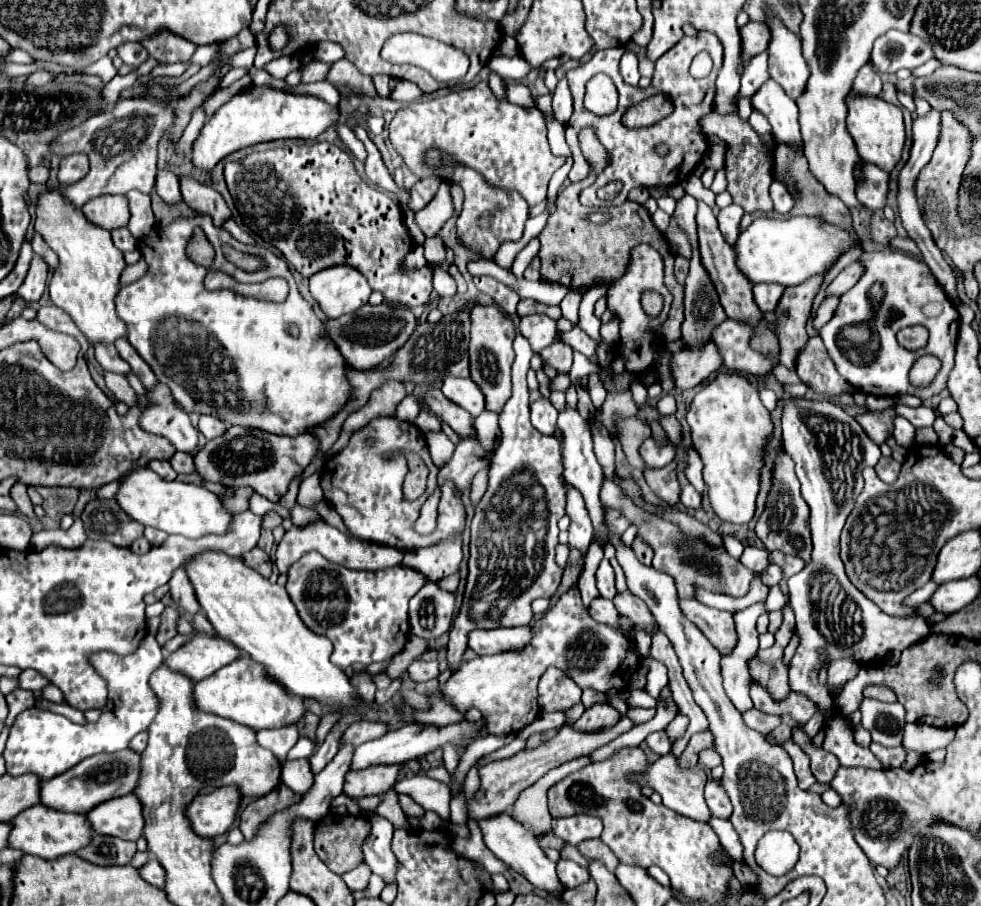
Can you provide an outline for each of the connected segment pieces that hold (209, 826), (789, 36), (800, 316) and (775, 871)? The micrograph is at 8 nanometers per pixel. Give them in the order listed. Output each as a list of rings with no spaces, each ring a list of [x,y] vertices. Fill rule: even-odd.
[[[238,785],[218,787],[208,795],[196,795],[188,807],[192,827],[202,837],[224,835],[236,821],[242,805],[242,791]]]
[[[772,19],[768,23],[772,31],[772,41],[768,47],[770,53],[770,75],[772,79],[790,95],[790,99],[798,99],[806,89],[806,79],[810,71],[802,57],[800,37],[788,31],[780,21]]]
[[[814,275],[806,279],[800,285],[786,287],[778,307],[776,307],[776,325],[778,325],[778,337],[780,337],[780,353],[786,357],[798,355],[802,347],[806,347],[808,333],[806,333],[806,321],[810,317],[812,299],[816,297],[822,275]]]
[[[770,831],[758,843],[756,863],[770,875],[786,875],[796,865],[799,851],[799,845],[792,835]]]

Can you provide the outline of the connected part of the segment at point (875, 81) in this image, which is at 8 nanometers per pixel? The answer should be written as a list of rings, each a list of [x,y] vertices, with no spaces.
[[[866,63],[856,75],[852,89],[850,89],[850,95],[876,97],[876,95],[880,95],[880,89],[882,89],[882,81],[880,81],[878,71],[874,71],[872,63]]]

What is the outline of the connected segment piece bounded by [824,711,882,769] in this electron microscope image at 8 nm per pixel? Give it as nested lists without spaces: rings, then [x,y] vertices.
[[[834,711],[826,713],[826,739],[824,749],[828,753],[834,753],[840,761],[840,765],[846,767],[870,767],[870,769],[882,769],[880,761],[872,755],[870,749],[860,747],[854,743],[852,729],[846,727],[846,719]]]

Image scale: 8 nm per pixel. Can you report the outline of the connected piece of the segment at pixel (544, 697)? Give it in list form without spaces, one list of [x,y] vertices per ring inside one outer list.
[[[548,669],[538,685],[538,703],[542,711],[566,711],[580,703],[580,687],[560,669]]]

